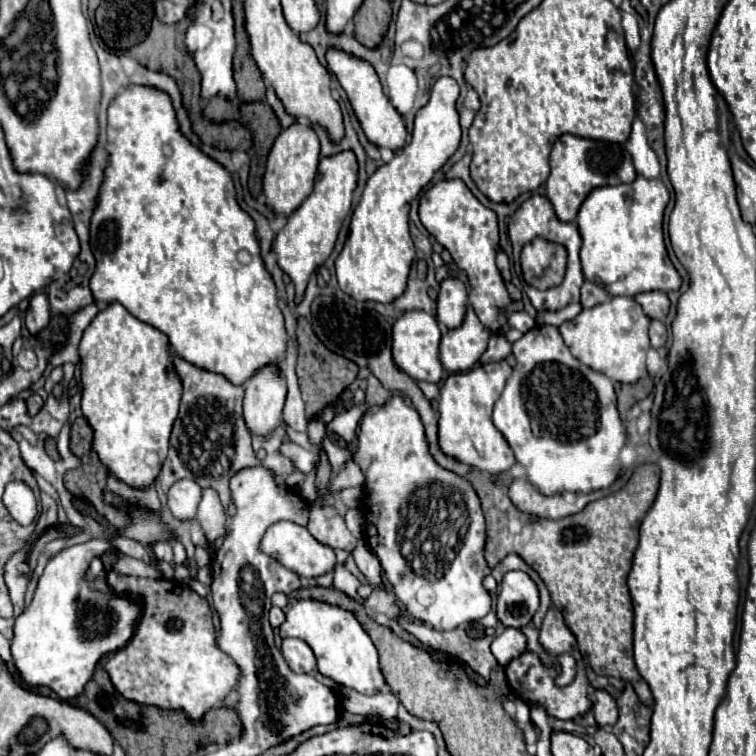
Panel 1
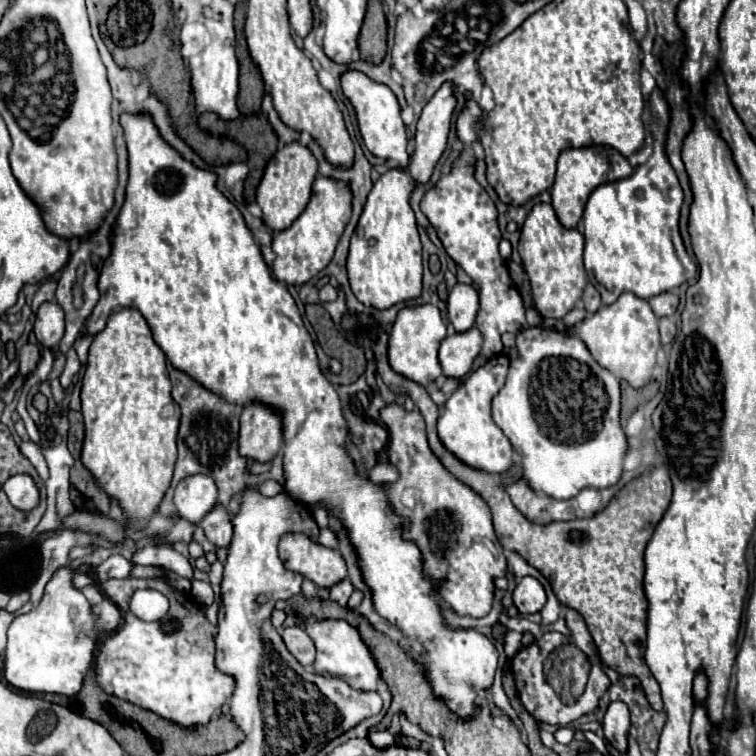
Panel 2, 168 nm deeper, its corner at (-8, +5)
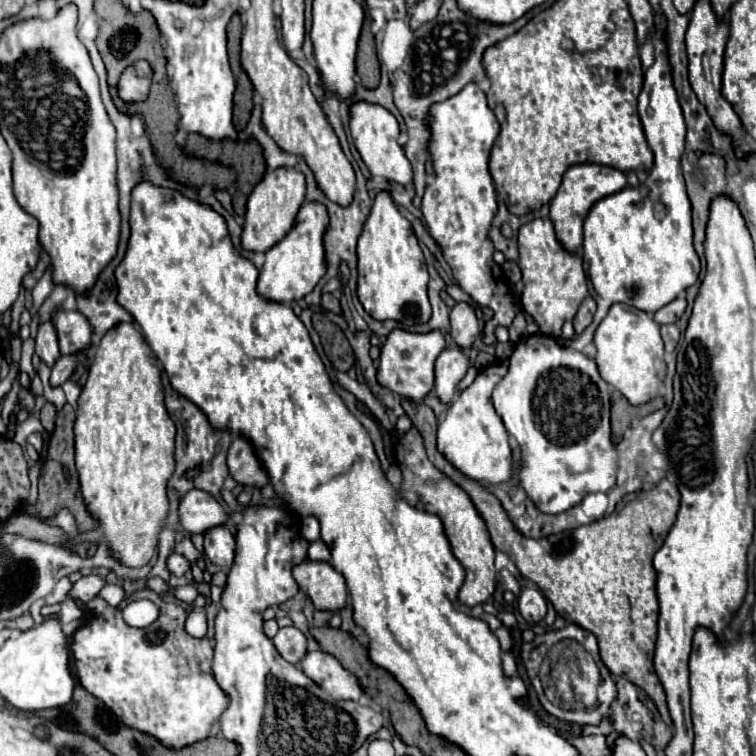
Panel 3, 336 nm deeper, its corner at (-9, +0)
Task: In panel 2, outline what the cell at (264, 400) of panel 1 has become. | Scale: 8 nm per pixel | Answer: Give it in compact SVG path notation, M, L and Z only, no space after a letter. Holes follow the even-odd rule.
M248 404L240 416L238 452L256 462L270 462L282 448L282 422L276 410L262 404Z

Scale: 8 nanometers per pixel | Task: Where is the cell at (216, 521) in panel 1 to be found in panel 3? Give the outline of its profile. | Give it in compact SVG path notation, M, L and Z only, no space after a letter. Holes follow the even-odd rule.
M217 525L205 531L205 555L219 567L229 567L235 555L235 537L227 525Z

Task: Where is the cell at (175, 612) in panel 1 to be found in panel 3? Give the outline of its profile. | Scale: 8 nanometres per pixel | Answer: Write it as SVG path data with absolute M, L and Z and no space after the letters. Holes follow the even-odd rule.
M149 589L133 593L119 607L111 607L101 597L91 599L85 607L91 617L87 619L87 623L83 627L77 629L77 633L73 635L73 641L71 641L71 653L75 657L77 677L79 677L81 685L91 695L101 699L125 725L153 735L165 747L179 749L179 747L197 743L201 739L207 739L211 725L227 709L229 699L227 699L227 693L215 683L215 677L211 671L213 647L209 643L209 637L195 639L185 631L185 619L187 619L185 607L181 607L175 601L163 601L161 595L157 595L155 591L149 591ZM135 599L151 599L155 605L159 605L161 615L147 629L133 629L121 617L121 609Z

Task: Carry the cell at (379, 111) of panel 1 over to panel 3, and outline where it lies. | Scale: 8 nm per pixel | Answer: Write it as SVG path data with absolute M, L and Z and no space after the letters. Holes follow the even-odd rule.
M363 101L353 103L349 109L349 115L351 115L349 127L351 127L353 143L355 143L361 159L369 167L371 175L375 175L375 177L379 175L389 181L397 181L401 185L407 185L411 181L411 163L407 161L403 147L397 143L399 123L397 123L395 115L391 111L387 111L385 107L379 107L375 103L363 103Z

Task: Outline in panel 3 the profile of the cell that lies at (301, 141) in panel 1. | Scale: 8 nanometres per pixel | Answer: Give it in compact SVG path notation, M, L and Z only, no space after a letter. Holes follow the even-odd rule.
M287 167L269 169L265 177L257 183L257 187L253 189L247 201L245 225L241 235L243 247L247 251L267 251L275 243L279 243L279 239L283 239L283 235L291 231L295 215L303 205L303 201L305 201L305 175L301 171L287 169Z

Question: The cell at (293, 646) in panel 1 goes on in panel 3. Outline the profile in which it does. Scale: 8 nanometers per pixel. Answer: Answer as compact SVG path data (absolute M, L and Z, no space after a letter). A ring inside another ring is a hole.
M283 627L273 637L273 643L283 659L289 663L299 663L307 655L307 639L297 627Z

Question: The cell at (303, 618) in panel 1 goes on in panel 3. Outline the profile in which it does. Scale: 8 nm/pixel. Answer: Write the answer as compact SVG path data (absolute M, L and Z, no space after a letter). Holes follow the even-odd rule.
M325 651L307 653L299 667L333 699L359 701L361 695L365 693L363 687L359 687L359 679L355 679L351 671L347 671L333 655L327 655Z

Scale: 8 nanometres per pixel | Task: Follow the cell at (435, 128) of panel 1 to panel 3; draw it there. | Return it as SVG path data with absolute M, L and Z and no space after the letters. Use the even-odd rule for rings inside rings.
M379 191L363 233L357 241L357 297L365 311L377 319L395 319L405 325L425 323L431 317L427 286L429 273L411 223L399 213L391 191Z

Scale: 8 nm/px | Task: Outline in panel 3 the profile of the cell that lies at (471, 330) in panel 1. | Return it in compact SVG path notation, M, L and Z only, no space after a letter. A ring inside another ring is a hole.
M459 347L443 349L441 355L437 357L437 361L435 361L435 391L445 405L453 399L457 385L465 377L469 367L471 367L469 355Z

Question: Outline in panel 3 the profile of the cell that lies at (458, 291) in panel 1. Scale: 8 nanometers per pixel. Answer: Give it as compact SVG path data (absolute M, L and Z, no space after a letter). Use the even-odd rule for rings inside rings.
M465 301L451 309L451 337L461 349L469 349L479 339L479 321L473 307Z

